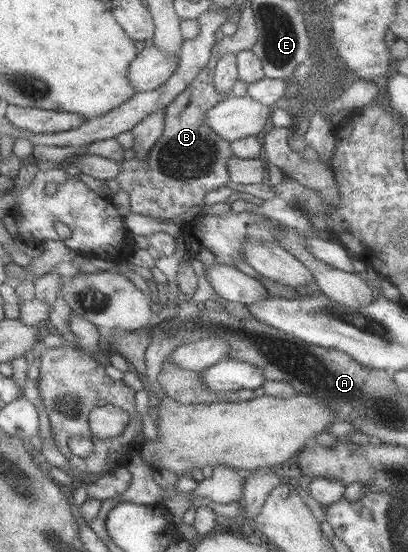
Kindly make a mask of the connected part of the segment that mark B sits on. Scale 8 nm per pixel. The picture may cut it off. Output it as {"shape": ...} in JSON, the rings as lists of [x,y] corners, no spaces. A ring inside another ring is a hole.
{"shape":[[[204,67],[199,76],[165,109],[164,132],[149,152],[149,158],[145,162],[137,162],[135,159],[119,162],[120,169],[114,179],[129,194],[131,213],[157,220],[174,220],[187,213],[193,205],[202,204],[207,191],[225,185],[230,180],[227,162],[234,157],[231,143],[221,139],[205,125],[207,112],[229,95],[215,91],[215,72],[207,71]]]}

